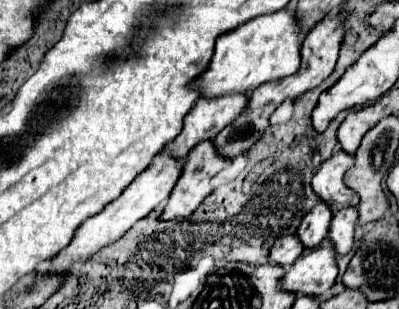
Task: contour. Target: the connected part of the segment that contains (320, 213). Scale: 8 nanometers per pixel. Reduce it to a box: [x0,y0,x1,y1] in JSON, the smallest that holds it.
[296,205,332,249]

